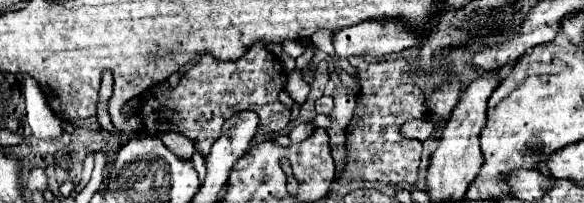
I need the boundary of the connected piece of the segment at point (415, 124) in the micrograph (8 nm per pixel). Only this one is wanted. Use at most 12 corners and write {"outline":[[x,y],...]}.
{"outline":[[429,115],[407,121],[401,135],[407,139],[431,139],[435,123]]}

